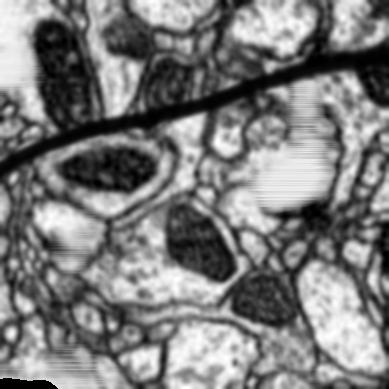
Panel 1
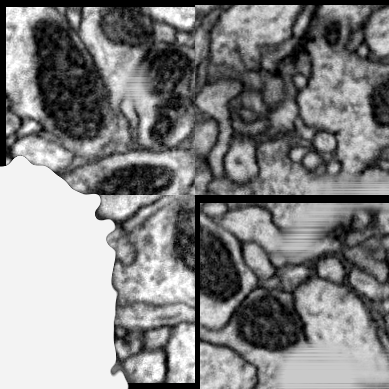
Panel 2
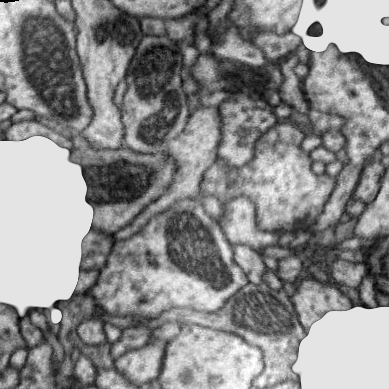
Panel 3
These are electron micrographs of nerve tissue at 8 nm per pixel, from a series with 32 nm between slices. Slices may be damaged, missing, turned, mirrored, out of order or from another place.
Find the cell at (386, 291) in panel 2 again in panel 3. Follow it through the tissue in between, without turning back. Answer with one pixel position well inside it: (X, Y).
(347, 274)

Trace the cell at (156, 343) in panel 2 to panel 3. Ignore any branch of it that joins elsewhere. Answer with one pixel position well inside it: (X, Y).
(167, 331)

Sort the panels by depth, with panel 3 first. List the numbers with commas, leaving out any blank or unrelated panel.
3, 1, 2

